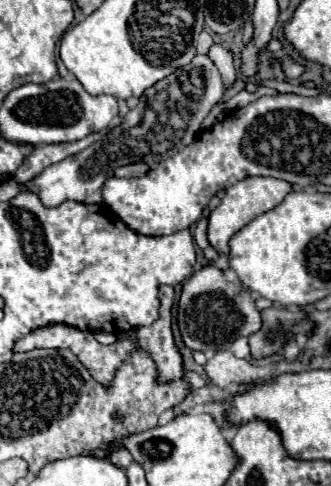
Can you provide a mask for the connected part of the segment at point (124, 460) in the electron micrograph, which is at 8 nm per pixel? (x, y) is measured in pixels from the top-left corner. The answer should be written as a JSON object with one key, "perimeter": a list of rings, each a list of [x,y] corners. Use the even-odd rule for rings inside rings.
{"perimeter":[[[120,449],[120,451],[114,451],[110,457],[110,463],[114,463],[116,467],[120,467],[120,469],[126,469],[126,467],[130,467],[130,463],[134,461],[132,459],[132,455],[128,455],[128,449]]]}

